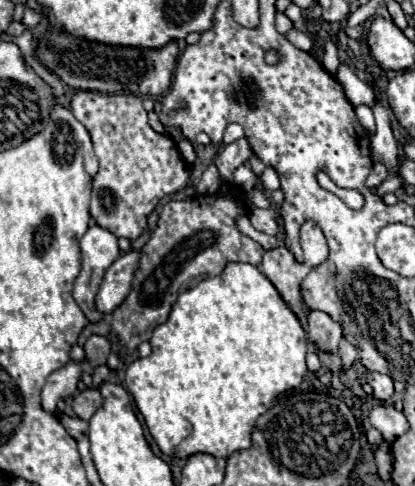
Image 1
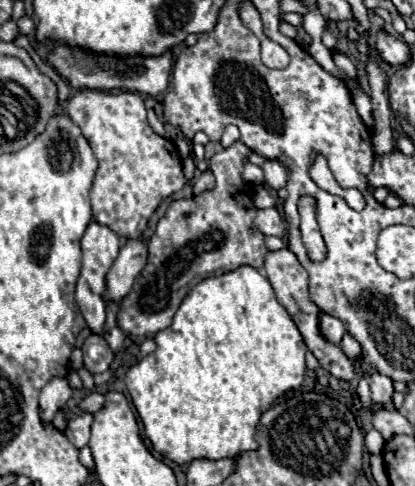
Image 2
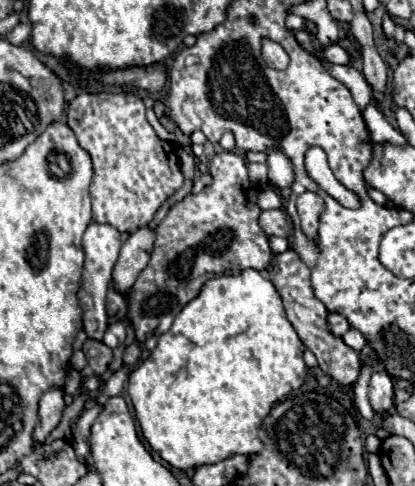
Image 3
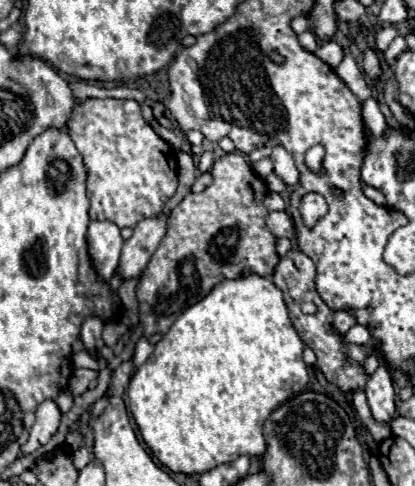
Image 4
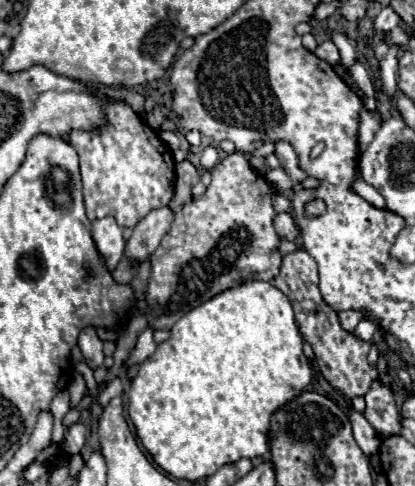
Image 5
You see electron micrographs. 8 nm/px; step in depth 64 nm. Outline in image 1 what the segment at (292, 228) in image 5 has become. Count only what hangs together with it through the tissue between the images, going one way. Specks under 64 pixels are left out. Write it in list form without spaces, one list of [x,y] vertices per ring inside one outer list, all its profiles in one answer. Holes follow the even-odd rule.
[[[254,208],[250,210],[248,214],[252,226],[264,234],[276,234],[278,232],[278,216],[272,208],[268,210],[260,210],[260,208]]]

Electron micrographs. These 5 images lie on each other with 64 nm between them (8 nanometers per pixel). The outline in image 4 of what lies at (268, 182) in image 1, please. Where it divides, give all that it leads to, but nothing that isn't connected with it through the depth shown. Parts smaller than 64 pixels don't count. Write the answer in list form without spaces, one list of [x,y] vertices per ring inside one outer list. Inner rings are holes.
[[[274,146],[270,158],[276,164],[274,174],[278,174],[288,186],[294,186],[300,180],[300,172],[298,172],[298,168],[294,164],[294,158],[292,158],[292,154],[284,146]]]

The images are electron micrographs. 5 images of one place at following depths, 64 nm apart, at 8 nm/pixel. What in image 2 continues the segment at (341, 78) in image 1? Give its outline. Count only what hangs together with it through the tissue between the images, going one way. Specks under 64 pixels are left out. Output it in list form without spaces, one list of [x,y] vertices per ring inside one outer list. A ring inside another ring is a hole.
[[[334,50],[332,54],[334,54],[332,58],[334,58],[336,66],[338,66],[338,68],[340,68],[340,70],[342,70],[342,72],[348,76],[348,78],[356,78],[356,68],[354,68],[354,64],[350,62],[350,58],[348,58],[346,54],[338,52],[338,50]]]

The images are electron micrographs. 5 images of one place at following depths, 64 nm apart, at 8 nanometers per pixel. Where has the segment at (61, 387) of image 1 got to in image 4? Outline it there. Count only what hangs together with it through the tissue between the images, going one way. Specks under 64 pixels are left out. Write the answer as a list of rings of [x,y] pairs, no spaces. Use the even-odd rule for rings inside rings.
[[[46,400],[44,404],[40,404],[40,408],[36,410],[36,424],[32,426],[28,442],[20,448],[20,456],[30,456],[40,446],[44,446],[56,434],[58,424],[60,424],[60,416],[62,414],[60,414],[54,400]]]

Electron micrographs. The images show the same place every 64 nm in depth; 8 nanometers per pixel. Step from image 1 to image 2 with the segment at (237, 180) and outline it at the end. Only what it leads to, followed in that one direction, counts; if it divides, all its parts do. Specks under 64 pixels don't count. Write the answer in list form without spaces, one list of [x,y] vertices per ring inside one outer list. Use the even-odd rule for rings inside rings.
[[[246,162],[244,164],[244,180],[248,180],[248,184],[262,186],[264,184],[264,170],[260,166],[256,166],[256,164]]]

